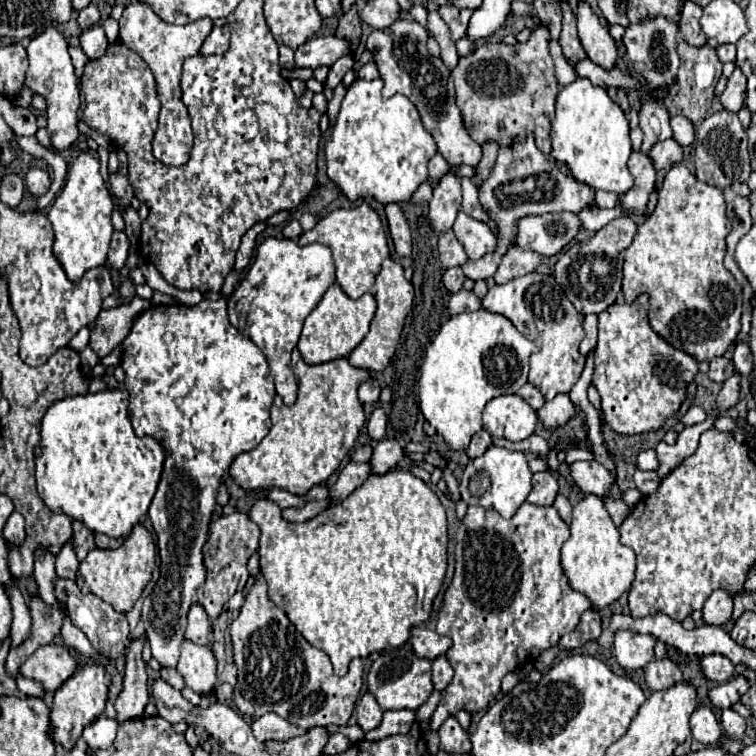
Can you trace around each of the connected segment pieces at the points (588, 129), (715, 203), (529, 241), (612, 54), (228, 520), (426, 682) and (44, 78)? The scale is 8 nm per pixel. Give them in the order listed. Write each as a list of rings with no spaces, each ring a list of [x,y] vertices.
[[[577,77],[573,83],[565,85],[561,93],[557,95],[557,117],[553,121],[551,129],[551,141],[553,141],[553,157],[557,161],[563,161],[571,167],[573,177],[579,183],[585,183],[595,189],[625,193],[633,187],[633,175],[627,169],[627,159],[631,155],[631,141],[629,141],[629,123],[625,113],[617,103],[613,103],[603,87],[593,87],[589,79]]]
[[[673,165],[659,189],[659,201],[651,217],[639,227],[633,243],[623,255],[623,293],[625,301],[633,303],[641,293],[649,295],[649,323],[669,345],[689,353],[695,361],[711,361],[721,357],[735,341],[741,329],[743,293],[735,277],[723,267],[725,239],[729,235],[729,219],[725,215],[725,199],[713,185],[695,179],[687,167]]]
[[[575,213],[527,215],[517,221],[517,245],[549,257],[559,253],[577,235],[579,227]]]
[[[581,1],[577,11],[577,29],[581,45],[587,53],[587,57],[597,63],[599,67],[615,67],[617,61],[617,45],[607,29],[601,27],[599,17],[593,13],[593,9]]]
[[[231,513],[211,523],[209,541],[203,547],[207,579],[203,583],[203,589],[199,589],[199,603],[205,607],[211,619],[217,619],[229,597],[245,587],[249,579],[247,561],[253,555],[253,551],[257,551],[257,547],[259,547],[259,527],[245,513]]]
[[[409,643],[393,649],[393,651],[385,651],[369,667],[369,673],[367,673],[369,693],[377,699],[381,709],[411,709],[411,711],[415,711],[419,705],[423,705],[429,699],[429,695],[433,691],[429,667],[431,667],[431,661],[419,659],[411,651]]]
[[[49,27],[31,39],[31,43],[27,45],[27,55],[29,55],[29,71],[27,71],[25,85],[47,99],[47,131],[51,137],[51,147],[55,151],[69,149],[79,137],[79,129],[77,129],[79,79],[75,75],[71,57],[67,53],[67,41],[57,29]]]

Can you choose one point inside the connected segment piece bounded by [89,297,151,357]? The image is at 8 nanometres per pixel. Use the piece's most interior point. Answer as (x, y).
(112, 326)

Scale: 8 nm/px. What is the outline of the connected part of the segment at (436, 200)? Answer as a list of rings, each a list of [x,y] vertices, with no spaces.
[[[451,169],[441,177],[439,185],[433,189],[433,197],[429,201],[429,221],[431,227],[439,233],[451,229],[457,213],[461,209],[461,185]]]

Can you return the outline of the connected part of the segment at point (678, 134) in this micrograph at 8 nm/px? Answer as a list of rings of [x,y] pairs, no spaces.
[[[671,117],[671,129],[673,129],[673,139],[685,147],[685,145],[691,145],[693,139],[695,139],[695,131],[693,131],[693,125],[687,117]]]

